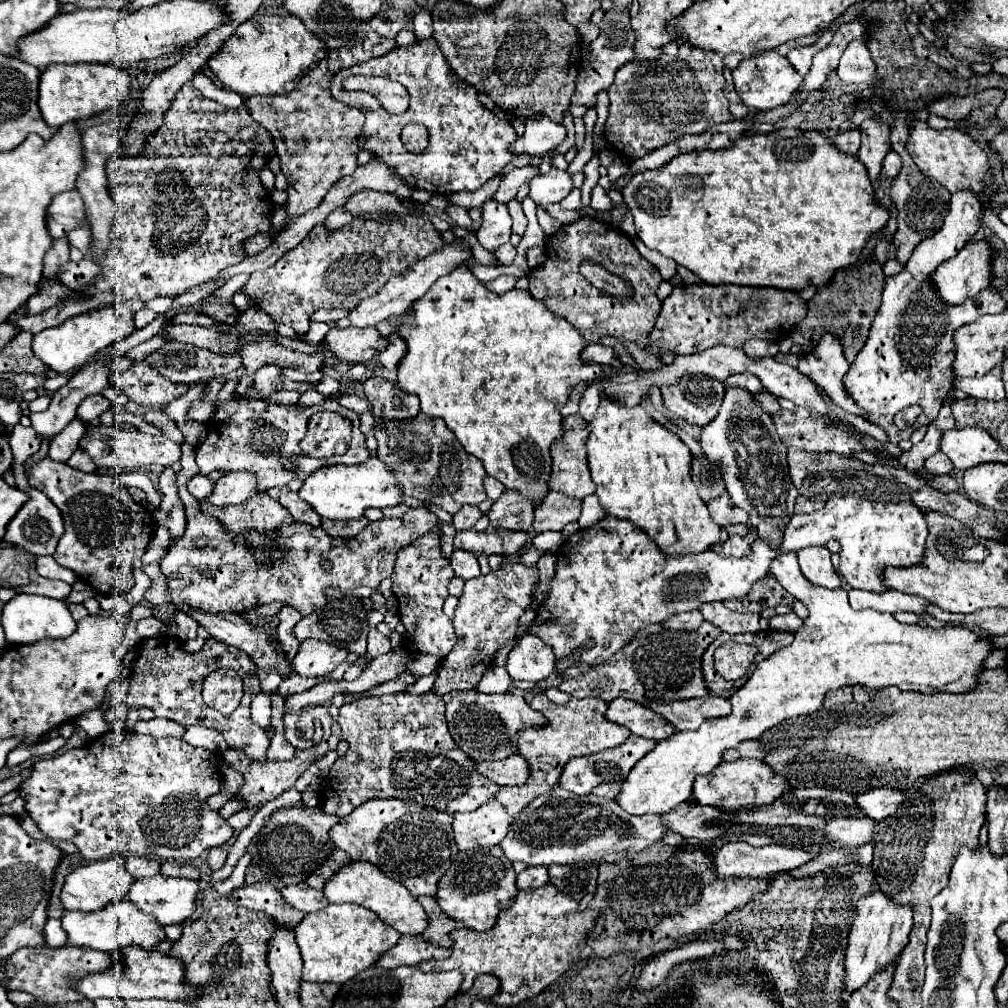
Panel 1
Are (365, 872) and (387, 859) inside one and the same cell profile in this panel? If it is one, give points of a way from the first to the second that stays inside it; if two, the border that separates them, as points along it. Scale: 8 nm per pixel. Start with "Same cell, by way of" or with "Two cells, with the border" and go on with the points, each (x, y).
Two cells, with the border (353, 861), (371, 862), (386, 876), (401, 882), (417, 897)

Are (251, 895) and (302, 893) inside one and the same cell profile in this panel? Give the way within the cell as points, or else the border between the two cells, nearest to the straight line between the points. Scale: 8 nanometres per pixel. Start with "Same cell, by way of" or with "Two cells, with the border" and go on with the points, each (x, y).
Two cells, with the border (281, 891), (282, 896), (286, 899), (287, 903), (290, 903), (290, 906), (293, 906), (294, 908), (301, 910), (303, 913), (306, 913)

